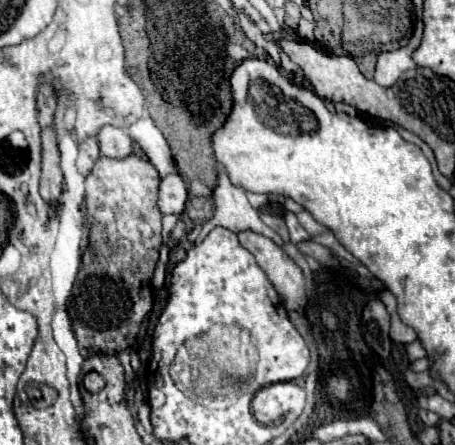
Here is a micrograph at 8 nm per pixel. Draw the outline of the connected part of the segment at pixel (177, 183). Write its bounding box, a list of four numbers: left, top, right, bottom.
[158,175,186,215]

